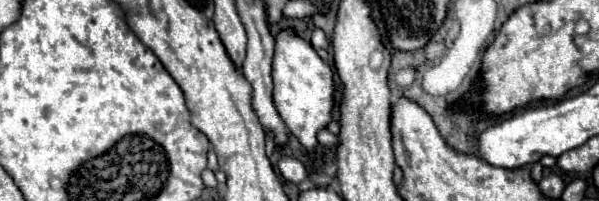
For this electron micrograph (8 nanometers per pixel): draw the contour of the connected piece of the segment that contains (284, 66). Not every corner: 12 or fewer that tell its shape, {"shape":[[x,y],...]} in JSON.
{"shape":[[294,29],[276,35],[274,107],[312,151],[334,77]]}

